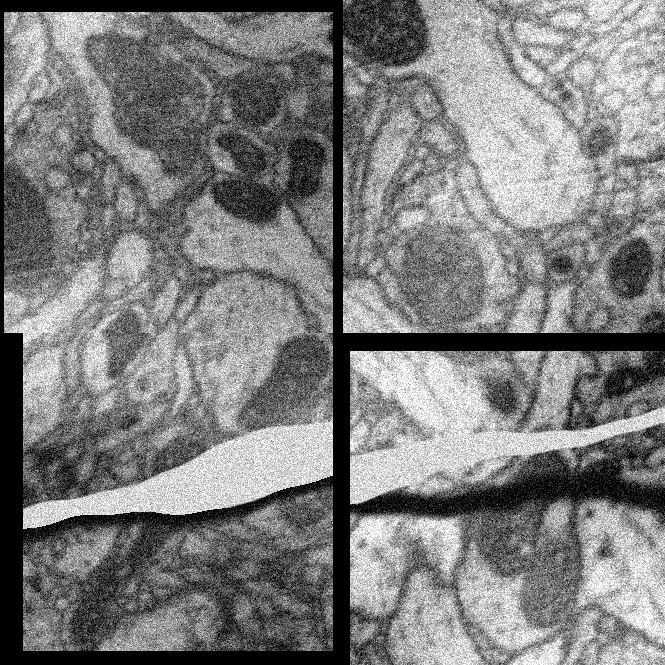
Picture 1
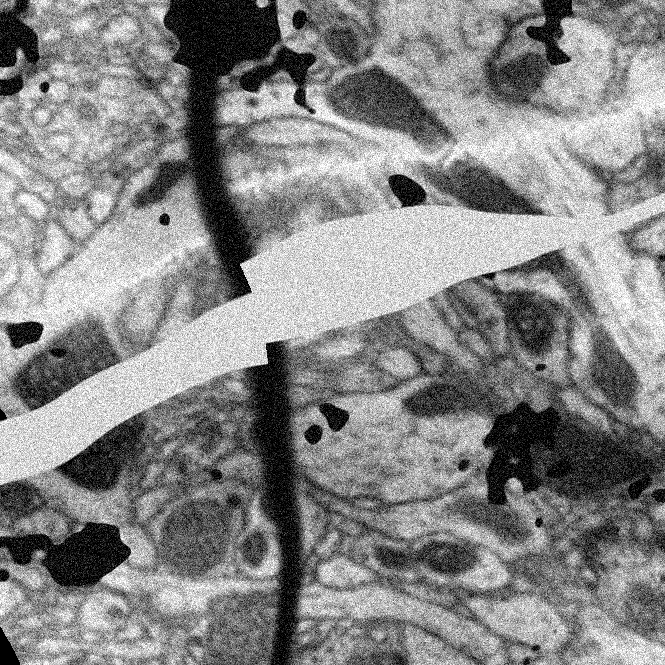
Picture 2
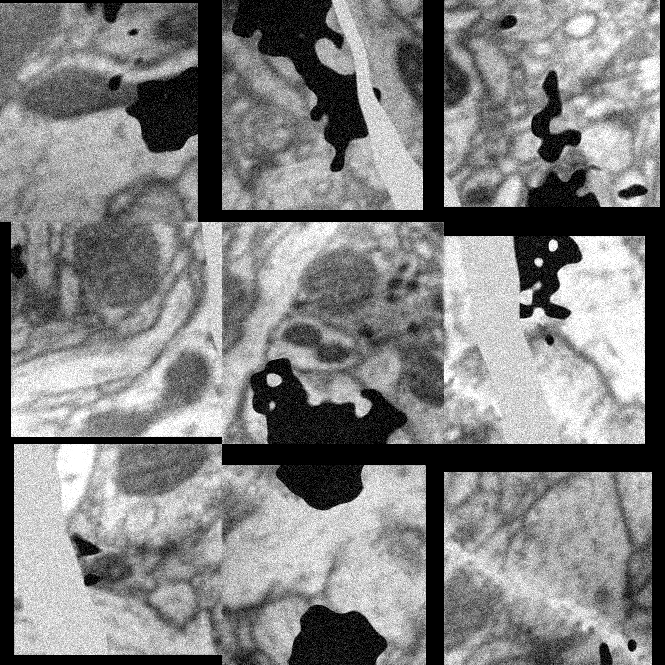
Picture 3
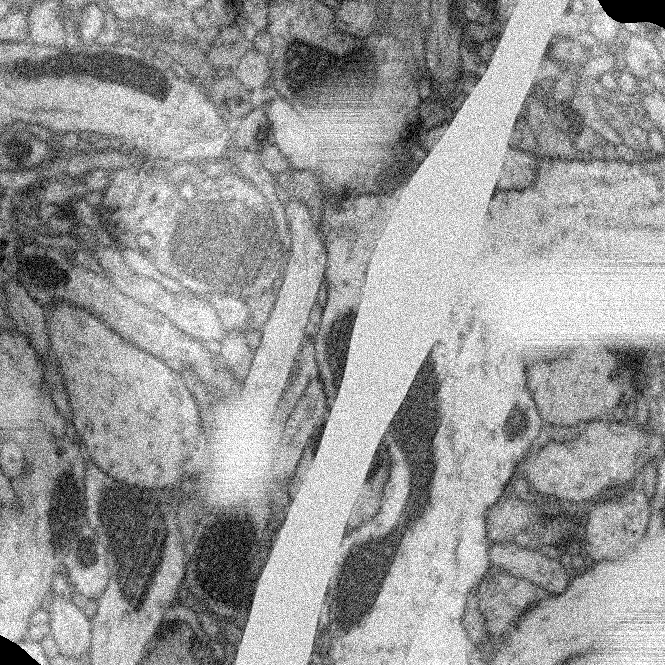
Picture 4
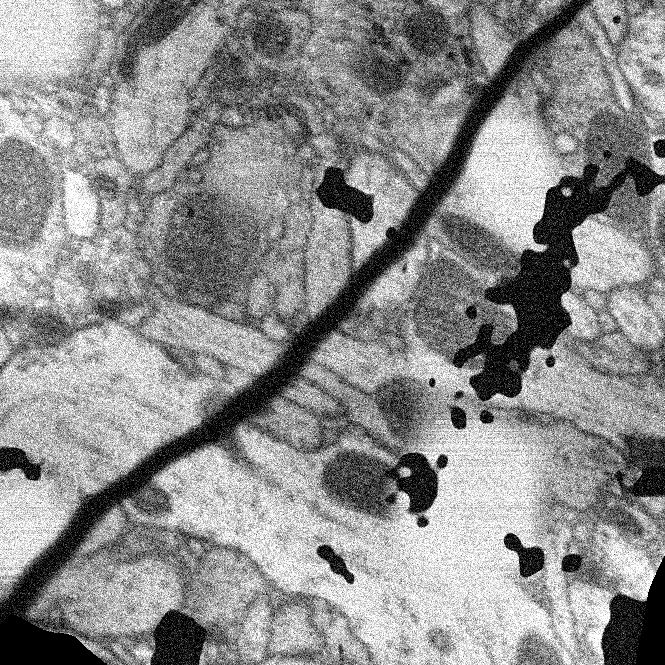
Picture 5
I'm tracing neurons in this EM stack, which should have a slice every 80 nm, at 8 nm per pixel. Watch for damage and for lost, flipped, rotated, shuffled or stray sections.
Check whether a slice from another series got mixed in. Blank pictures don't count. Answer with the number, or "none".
none

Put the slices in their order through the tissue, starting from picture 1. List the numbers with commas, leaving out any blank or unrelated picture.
1, 2, 3, 4, 5

